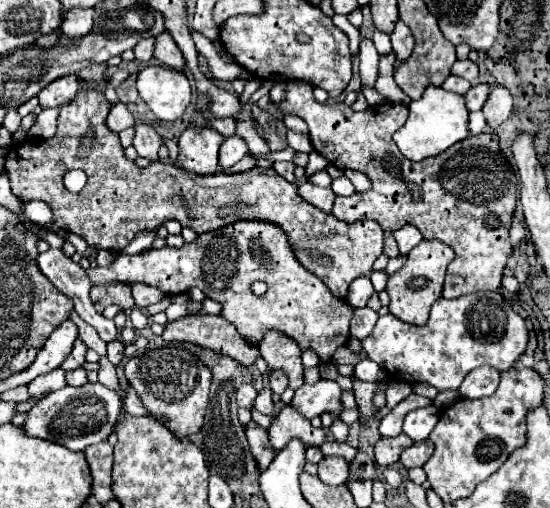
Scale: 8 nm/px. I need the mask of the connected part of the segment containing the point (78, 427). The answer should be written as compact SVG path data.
M100 382L84 384L80 388L66 386L42 398L26 416L22 428L28 436L50 440L54 444L66 446L68 450L86 450L92 444L98 444L110 436L116 426L120 412L120 398L116 392L108 390Z

